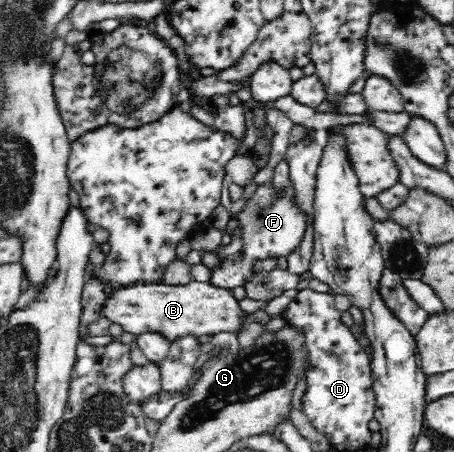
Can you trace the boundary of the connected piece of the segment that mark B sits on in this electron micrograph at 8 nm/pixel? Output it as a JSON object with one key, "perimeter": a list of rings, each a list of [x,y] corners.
{"perimeter":[[[136,281],[128,284],[117,284],[112,288],[111,293],[104,295],[97,311],[99,311],[101,318],[107,319],[111,324],[121,325],[124,332],[135,335],[146,331],[157,331],[172,341],[173,338],[188,333],[214,335],[221,331],[236,332],[236,327],[239,326],[239,321],[244,314],[229,289],[217,287],[210,283],[191,281],[187,285],[171,285],[161,281]]]}

